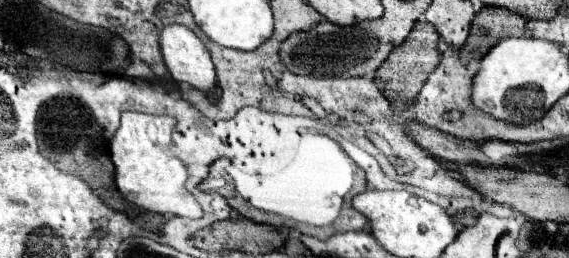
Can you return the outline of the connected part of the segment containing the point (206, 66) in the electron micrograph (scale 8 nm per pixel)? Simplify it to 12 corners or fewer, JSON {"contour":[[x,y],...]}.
{"contour":[[183,24],[159,34],[161,54],[177,82],[215,86],[205,44]]}

